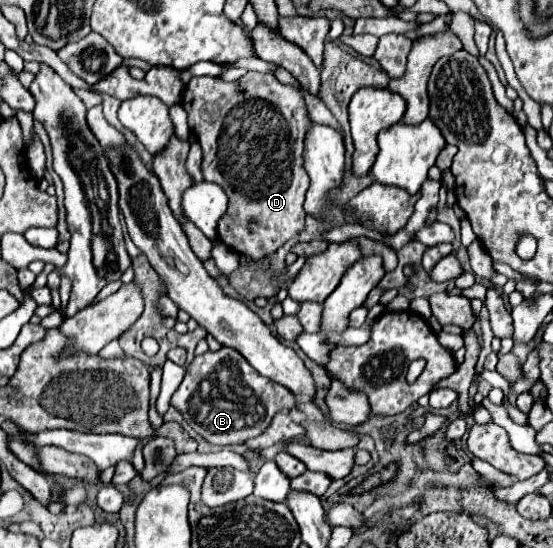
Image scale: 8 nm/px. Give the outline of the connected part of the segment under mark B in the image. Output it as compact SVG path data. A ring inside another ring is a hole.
M221 346L217 352L207 350L193 358L181 386L171 398L171 404L181 410L189 426L207 442L227 446L259 436L281 408L295 408L295 398L291 390L285 390L285 386L261 378L261 374L257 374L257 370L253 370L237 350Z

